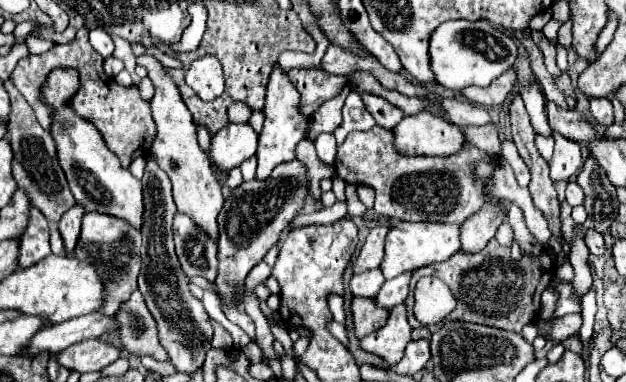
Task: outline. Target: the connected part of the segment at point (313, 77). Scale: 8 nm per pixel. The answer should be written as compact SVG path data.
M316 67L290 69L288 77L298 87L300 95L302 95L300 107L304 109L306 115L312 115L322 103L336 97L348 83L346 75L330 75Z

